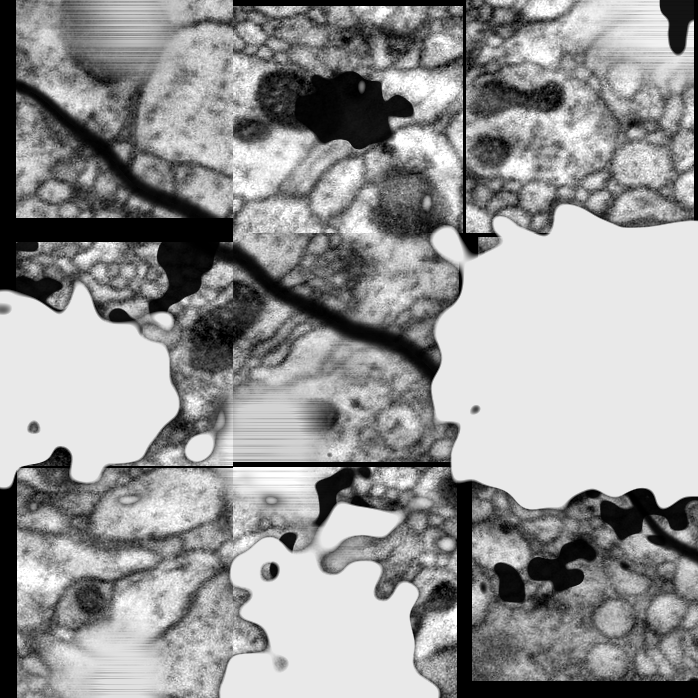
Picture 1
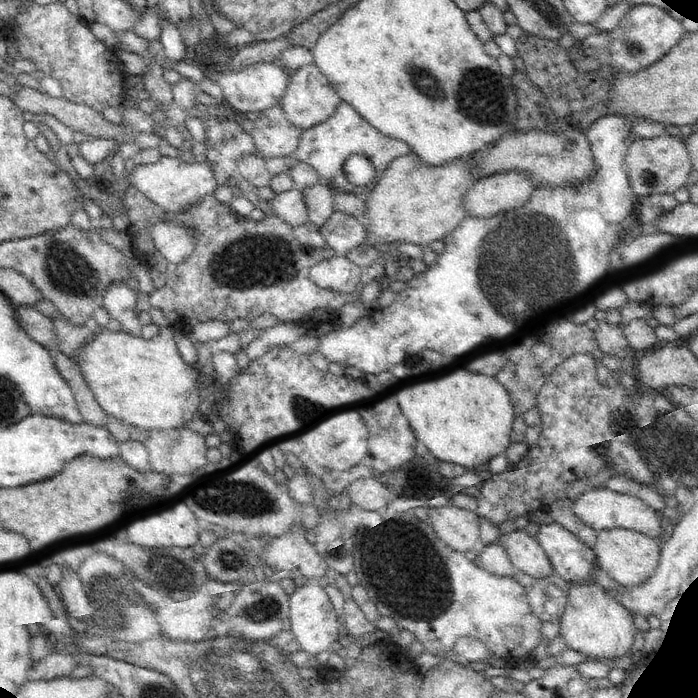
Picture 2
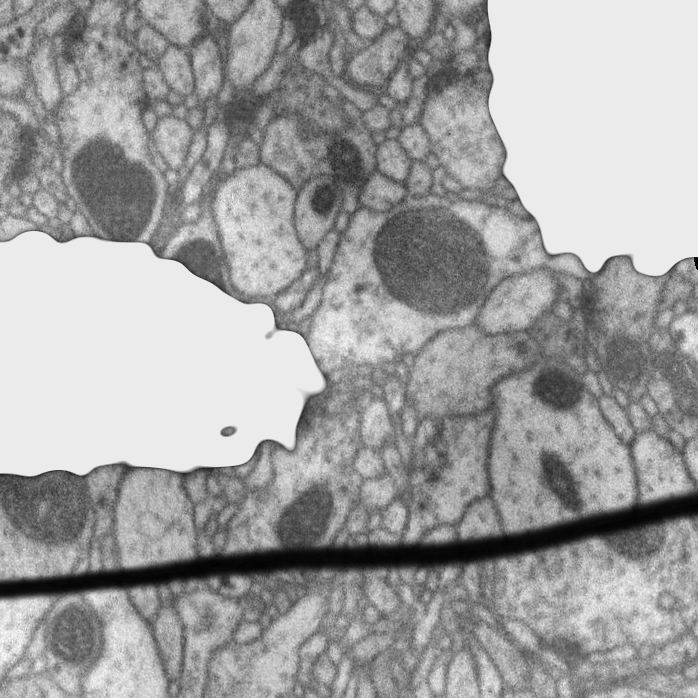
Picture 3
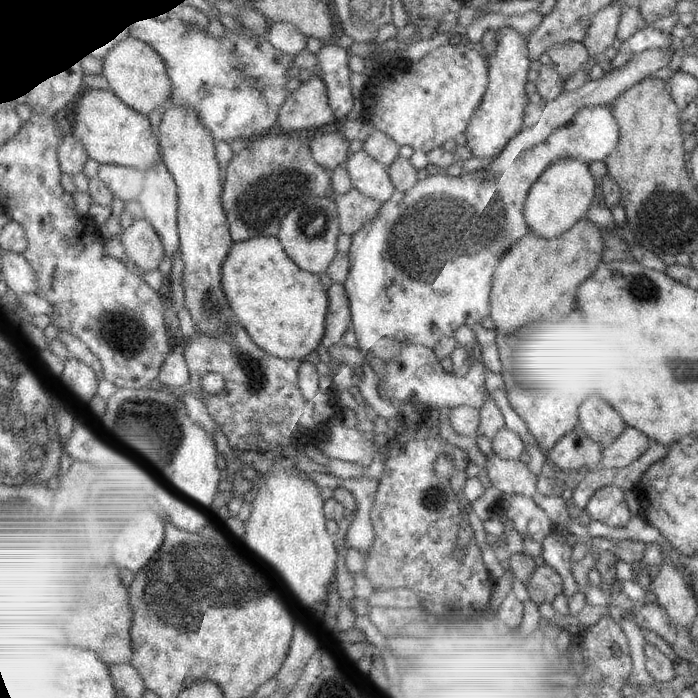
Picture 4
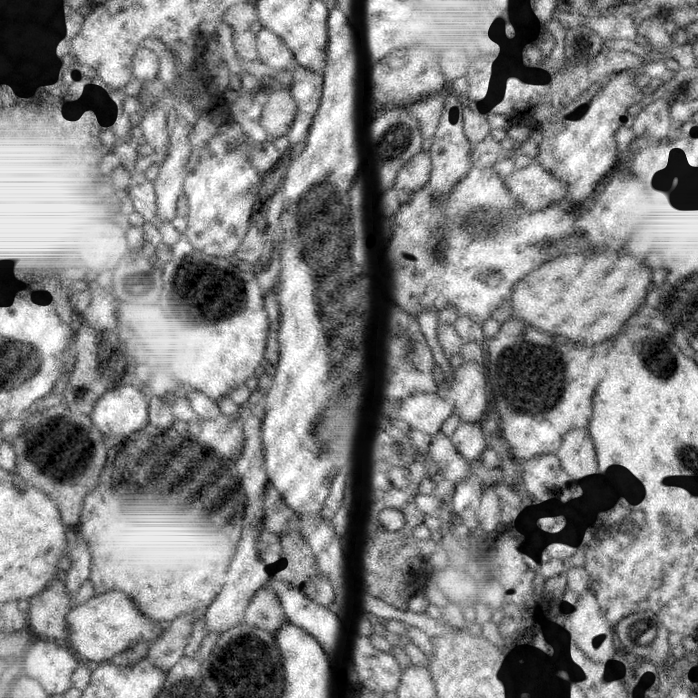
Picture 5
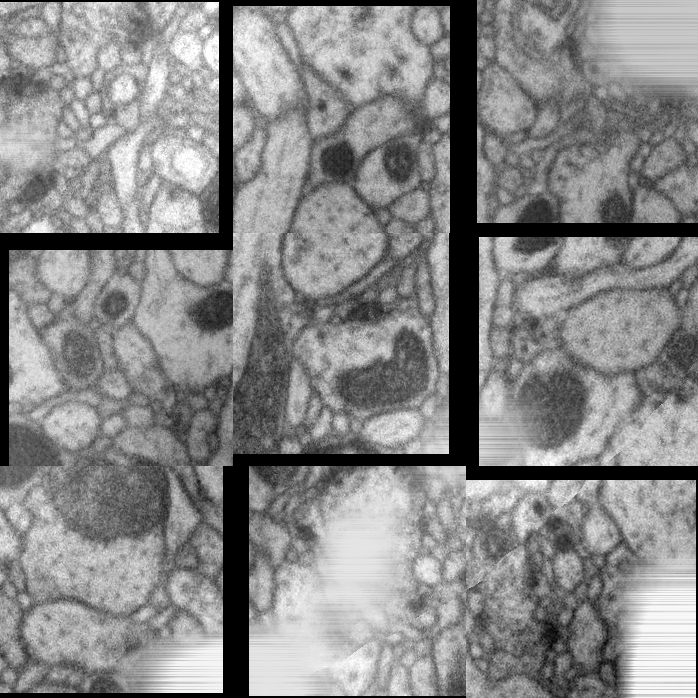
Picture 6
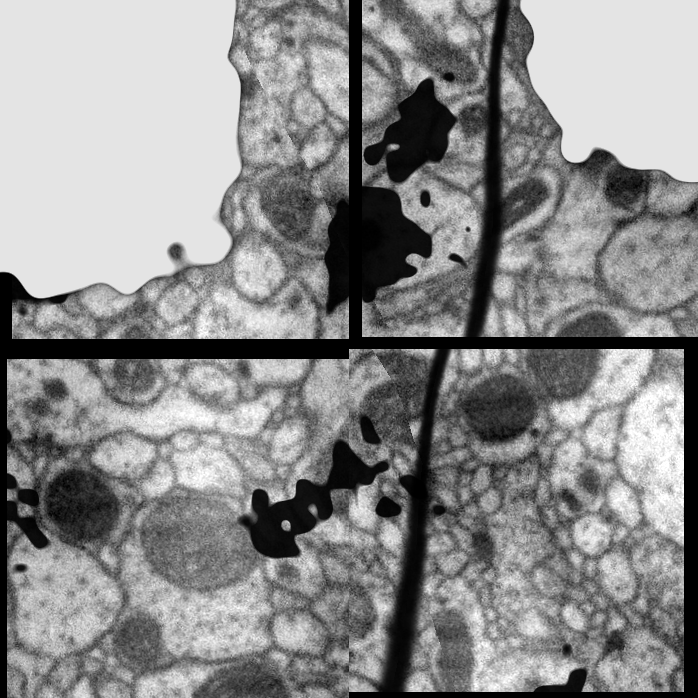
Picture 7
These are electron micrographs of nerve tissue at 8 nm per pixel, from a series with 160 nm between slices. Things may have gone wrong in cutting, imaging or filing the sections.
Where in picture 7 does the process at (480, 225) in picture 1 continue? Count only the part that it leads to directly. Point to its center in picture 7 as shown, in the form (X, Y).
(460, 176)

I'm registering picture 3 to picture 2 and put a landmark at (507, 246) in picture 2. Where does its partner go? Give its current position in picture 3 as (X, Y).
(440, 291)

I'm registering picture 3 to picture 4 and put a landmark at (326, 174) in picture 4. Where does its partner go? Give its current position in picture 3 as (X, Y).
(361, 145)

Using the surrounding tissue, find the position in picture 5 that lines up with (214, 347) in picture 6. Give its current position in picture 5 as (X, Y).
(242, 317)

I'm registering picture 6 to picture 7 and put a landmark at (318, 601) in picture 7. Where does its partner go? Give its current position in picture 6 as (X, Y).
(207, 554)

